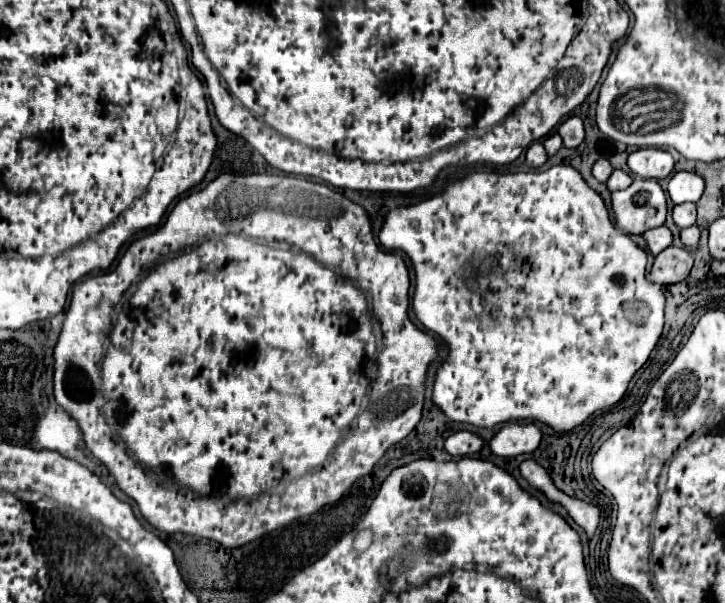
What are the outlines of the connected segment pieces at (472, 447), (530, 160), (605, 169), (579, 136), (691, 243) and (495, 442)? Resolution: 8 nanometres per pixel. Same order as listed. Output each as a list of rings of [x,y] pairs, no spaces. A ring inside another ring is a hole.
[[[460,431],[446,439],[444,449],[454,457],[464,457],[464,455],[472,455],[472,453],[480,451],[482,445],[484,445],[484,441],[478,435],[470,433],[470,431]]]
[[[532,143],[530,145],[530,149],[526,151],[526,165],[528,167],[532,167],[532,169],[538,169],[538,167],[542,167],[544,163],[546,163],[546,159],[548,159],[548,155],[546,155],[546,151],[544,151],[544,147],[542,147],[542,143]]]
[[[600,157],[600,159],[594,163],[594,167],[592,167],[594,177],[596,177],[598,181],[602,181],[602,183],[610,177],[610,173],[612,173],[612,171],[614,171],[614,169],[612,169],[610,161],[608,161],[608,159],[604,159],[604,157]]]
[[[576,115],[568,117],[566,121],[560,123],[558,133],[560,133],[562,141],[564,141],[564,147],[570,147],[570,149],[578,147],[584,141],[584,125],[582,125],[582,119],[576,117]]]
[[[692,225],[692,227],[688,227],[688,229],[682,229],[680,239],[682,239],[682,243],[684,243],[686,247],[696,247],[696,245],[698,245],[698,239],[700,239],[700,229],[698,229],[698,225]]]
[[[506,423],[490,441],[490,449],[500,457],[532,453],[540,445],[540,429],[534,423]]]

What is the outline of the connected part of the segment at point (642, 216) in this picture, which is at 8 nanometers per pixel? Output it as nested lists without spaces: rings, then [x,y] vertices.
[[[634,179],[624,191],[612,193],[616,225],[630,235],[642,235],[666,221],[666,195],[654,179]]]

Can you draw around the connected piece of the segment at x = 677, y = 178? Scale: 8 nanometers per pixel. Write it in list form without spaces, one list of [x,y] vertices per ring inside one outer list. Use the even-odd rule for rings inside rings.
[[[678,171],[668,183],[668,193],[674,203],[696,203],[704,193],[704,179],[692,171]]]

